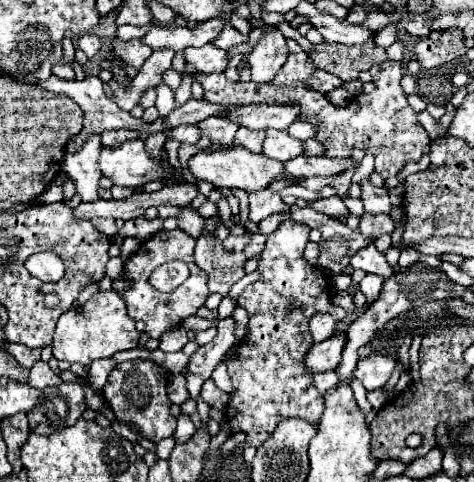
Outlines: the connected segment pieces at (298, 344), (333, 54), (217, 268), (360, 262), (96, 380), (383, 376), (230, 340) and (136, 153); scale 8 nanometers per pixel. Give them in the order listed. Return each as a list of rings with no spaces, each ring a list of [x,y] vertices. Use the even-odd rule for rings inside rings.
[[[290,218],[284,220],[268,236],[266,248],[260,254],[256,268],[260,278],[246,286],[236,300],[250,316],[248,338],[226,360],[234,388],[226,406],[226,418],[234,434],[242,432],[246,436],[244,442],[238,444],[238,450],[246,446],[258,448],[286,418],[300,418],[318,426],[324,410],[324,398],[314,388],[312,374],[304,368],[304,354],[314,344],[308,324],[315,313],[330,313],[338,322],[343,321],[347,313],[332,304],[330,276],[326,276],[322,268],[306,264],[304,248],[308,244],[308,232],[310,228],[306,228],[306,224],[298,224]],[[290,302],[298,302],[308,312],[288,314],[286,308]]]
[[[322,42],[320,46],[316,46],[310,58],[316,68],[332,72],[334,76],[348,82],[358,78],[358,74],[366,72],[370,66],[384,62],[386,50],[376,48],[374,42],[368,42],[364,46],[352,46],[352,48],[342,44]]]
[[[212,216],[204,224],[204,236],[196,244],[196,264],[208,274],[210,292],[218,292],[222,296],[228,294],[230,286],[244,276],[244,254],[228,254],[222,248],[222,242],[216,242],[210,232],[214,230],[218,216]]]
[[[370,242],[366,248],[360,248],[354,256],[350,256],[350,266],[360,268],[364,272],[378,274],[382,278],[390,278],[394,274],[394,268],[388,266],[386,258],[376,250],[374,242]]]
[[[112,358],[94,360],[89,367],[88,374],[94,386],[104,386],[106,378],[110,374],[110,370],[115,368],[116,363]]]
[[[374,352],[368,358],[358,360],[354,376],[362,382],[366,390],[380,390],[396,368],[396,360],[392,356],[384,356]]]
[[[224,318],[220,324],[216,324],[216,328],[218,328],[216,338],[210,344],[200,346],[190,356],[190,362],[188,362],[188,372],[202,376],[204,380],[210,378],[210,374],[214,372],[214,368],[222,362],[224,354],[234,344],[234,320]]]
[[[130,140],[116,148],[102,146],[100,168],[106,178],[118,186],[136,188],[152,180],[174,180],[174,170],[170,164],[162,166],[160,156],[150,158],[142,140]]]

